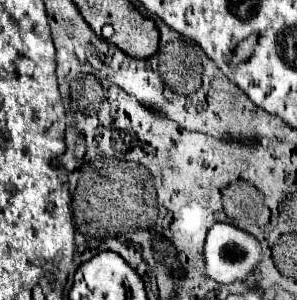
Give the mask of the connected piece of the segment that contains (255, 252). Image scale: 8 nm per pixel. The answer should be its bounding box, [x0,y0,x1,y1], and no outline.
[205,223,263,283]

